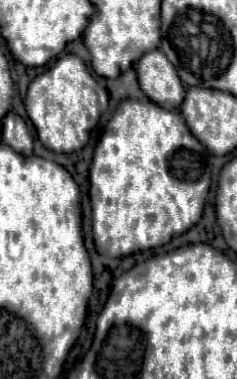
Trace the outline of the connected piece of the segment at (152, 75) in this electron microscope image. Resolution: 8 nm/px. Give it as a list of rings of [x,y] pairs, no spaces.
[[[151,50],[141,56],[137,64],[137,76],[141,90],[165,110],[177,110],[185,98],[185,86],[177,78],[173,64],[161,54],[161,50]]]

